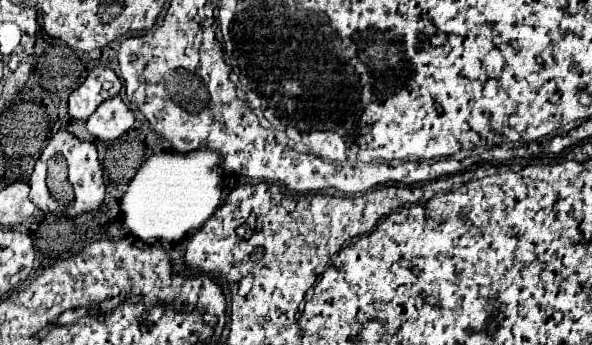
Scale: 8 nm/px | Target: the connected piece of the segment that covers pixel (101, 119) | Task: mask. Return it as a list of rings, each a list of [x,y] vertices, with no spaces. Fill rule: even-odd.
[[[120,95],[100,103],[100,107],[86,121],[90,135],[94,135],[98,139],[118,139],[132,125],[134,125],[134,113],[120,99]]]

